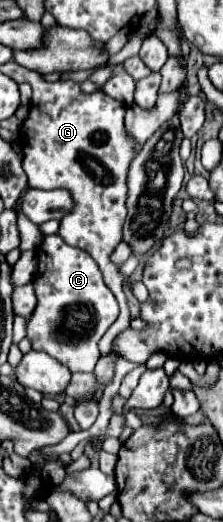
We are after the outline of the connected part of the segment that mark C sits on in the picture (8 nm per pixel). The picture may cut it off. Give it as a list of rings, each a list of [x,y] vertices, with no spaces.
[[[45,236],[37,258],[39,272],[33,282],[37,308],[27,322],[27,336],[35,350],[51,354],[71,372],[93,372],[101,356],[97,344],[119,316],[117,300],[103,282],[97,262],[85,250],[65,244],[61,236]]]

